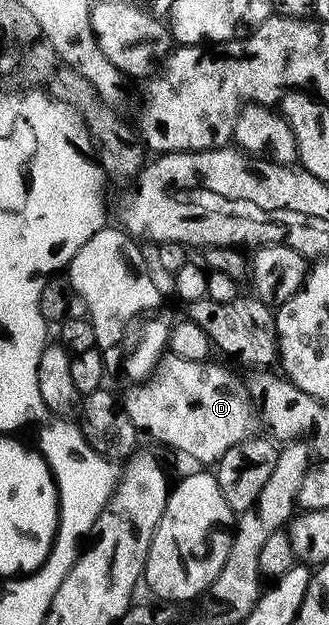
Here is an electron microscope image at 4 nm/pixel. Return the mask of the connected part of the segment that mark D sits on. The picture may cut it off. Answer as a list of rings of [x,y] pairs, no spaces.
[[[163,355],[146,384],[132,385],[120,400],[128,418],[145,435],[155,436],[160,443],[199,460],[202,466],[217,465],[223,454],[255,431],[254,420],[256,424],[256,408],[247,385],[228,369],[210,363]]]

